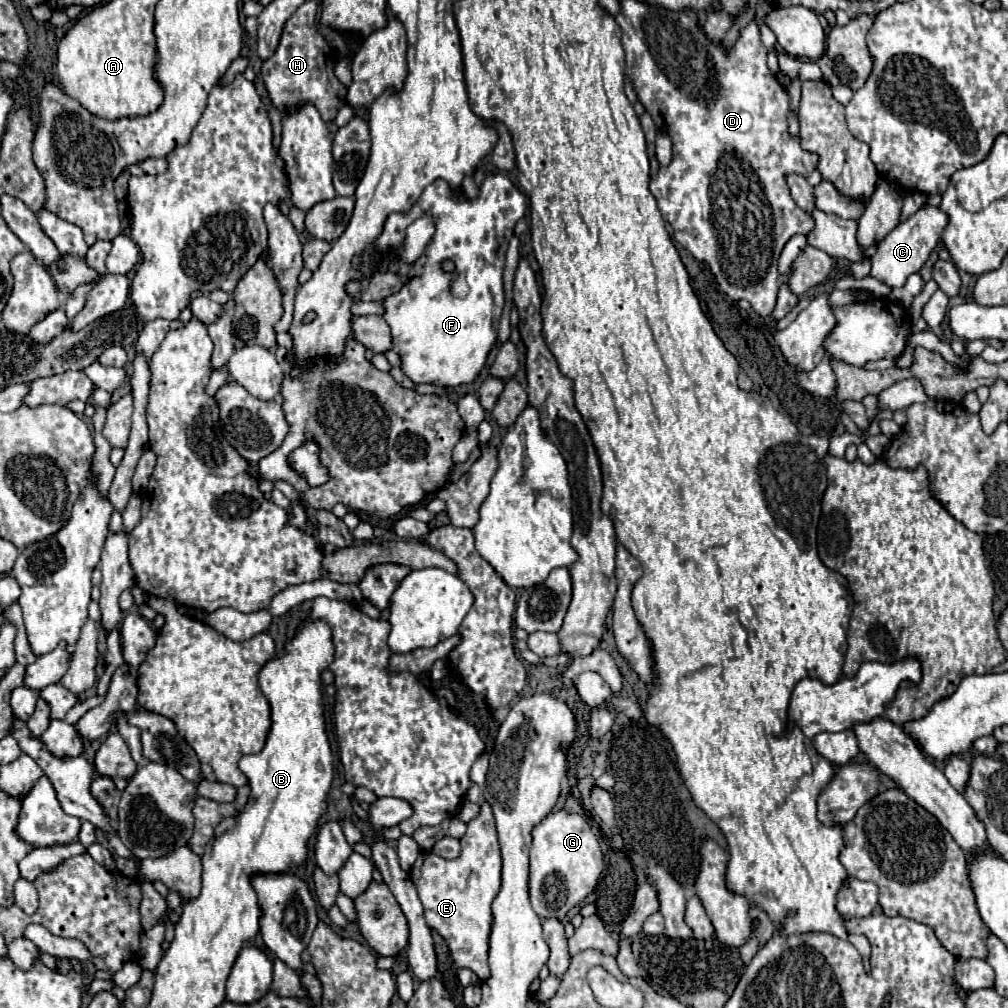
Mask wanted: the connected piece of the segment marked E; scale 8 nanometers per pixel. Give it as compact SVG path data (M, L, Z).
M481 802L481 812L467 824L467 832L461 838L459 858L445 860L435 852L421 852L409 876L425 908L427 926L437 930L447 942L453 962L461 968L473 970L485 980L489 974L487 948L493 918L491 902L501 888L501 852L491 806Z

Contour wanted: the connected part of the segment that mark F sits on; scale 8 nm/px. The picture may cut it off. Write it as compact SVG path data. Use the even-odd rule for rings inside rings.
M495 174L489 176L479 192L477 200L467 200L463 194L455 194L449 190L447 182L435 180L429 184L417 204L411 208L407 214L391 214L385 222L383 234L379 236L377 248L379 250L389 250L397 248L403 240L403 230L407 224L421 214L431 214L435 218L435 236L427 244L425 258L421 264L413 266L411 278L409 278L409 264L401 262L391 262L385 264L383 270L393 270L403 274L409 282L399 290L399 294L393 294L383 300L385 314L383 318L387 320L393 336L393 350L401 356L403 372L415 382L415 384L437 384L445 388L457 388L461 384L469 384L477 378L481 368L487 362L487 356L495 344L497 328L495 328L495 316L493 308L495 304L503 304L503 266L505 266L505 252L509 246L509 240L514 235L514 227L521 216L525 214L525 196L511 184L509 178ZM441 260L453 260L455 262L455 272L443 272L441 270ZM459 280L465 280L467 284L467 294L459 296L455 294L455 284Z

